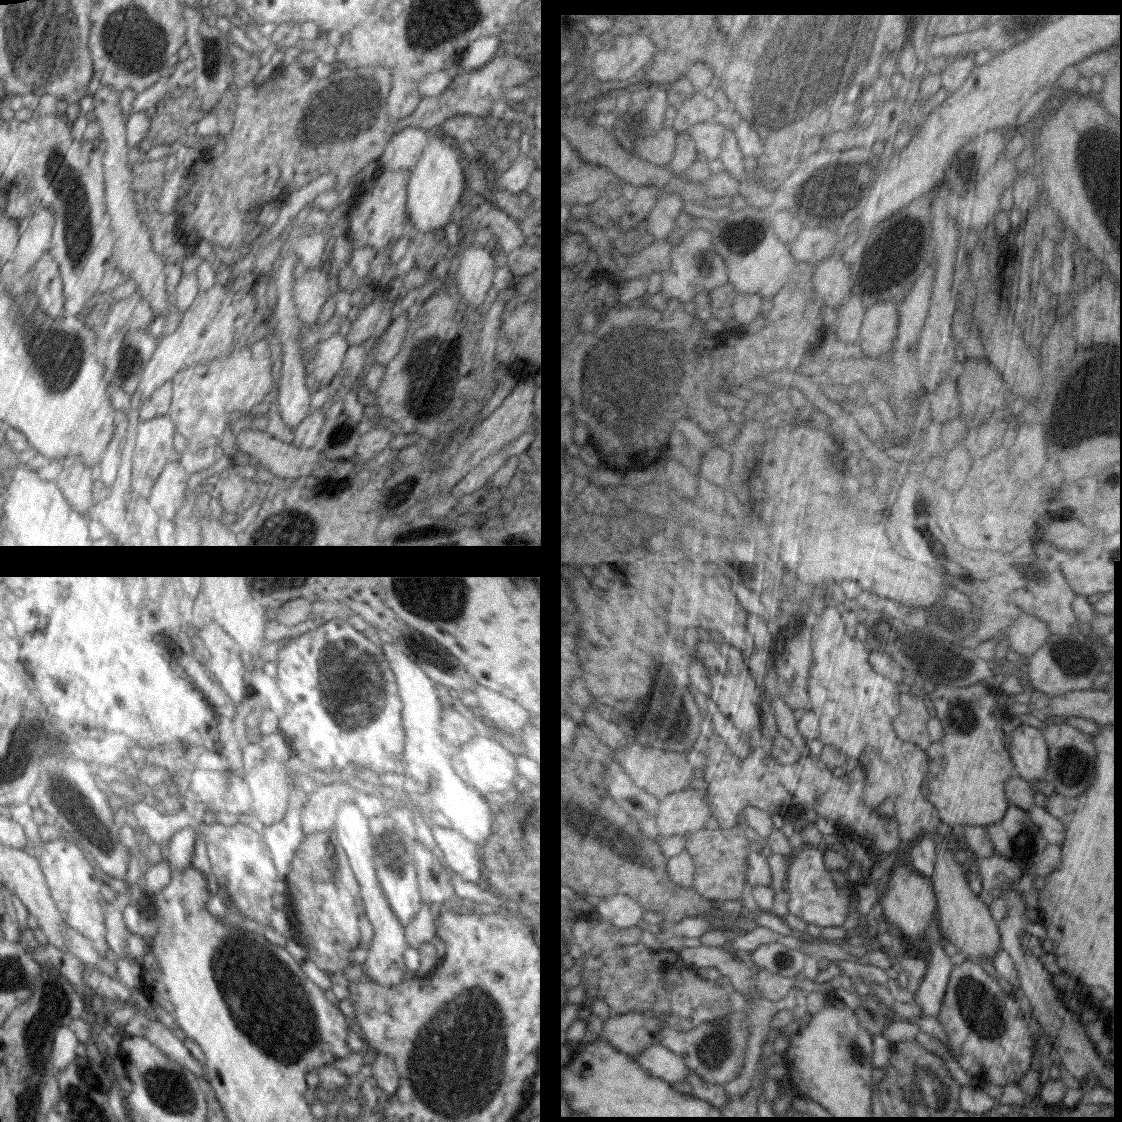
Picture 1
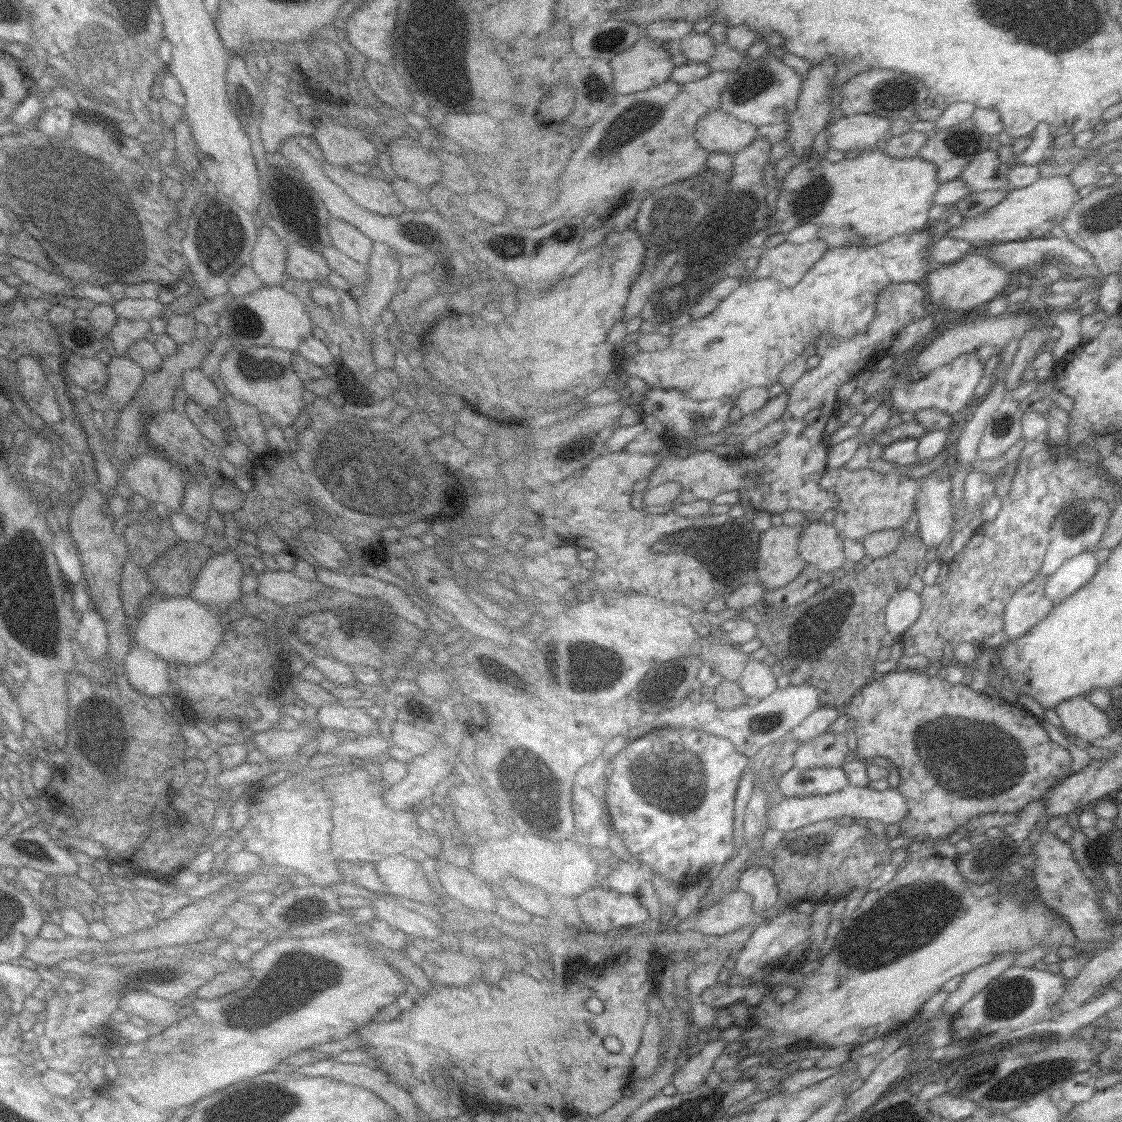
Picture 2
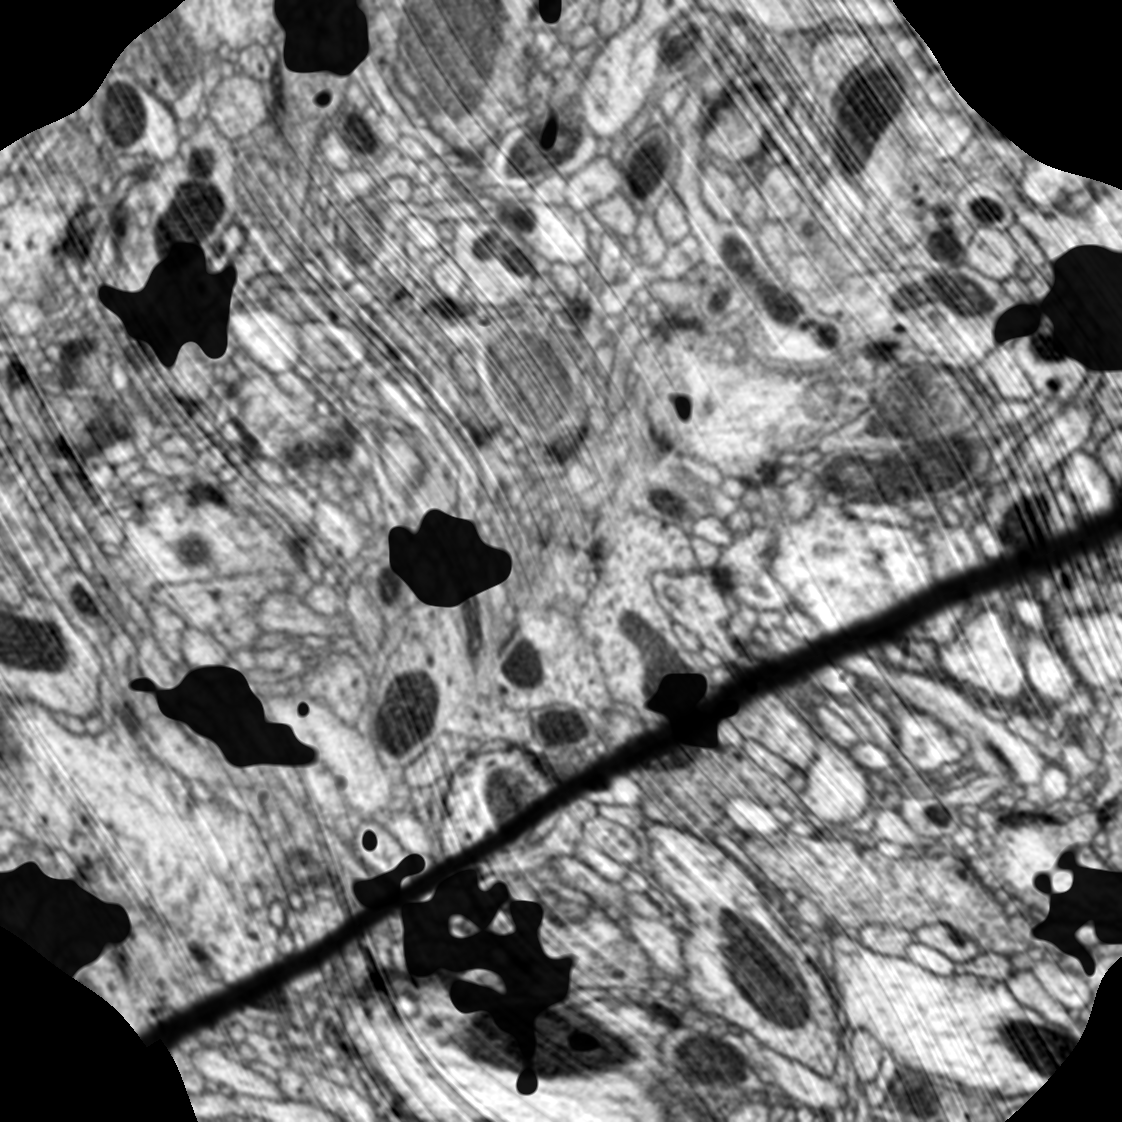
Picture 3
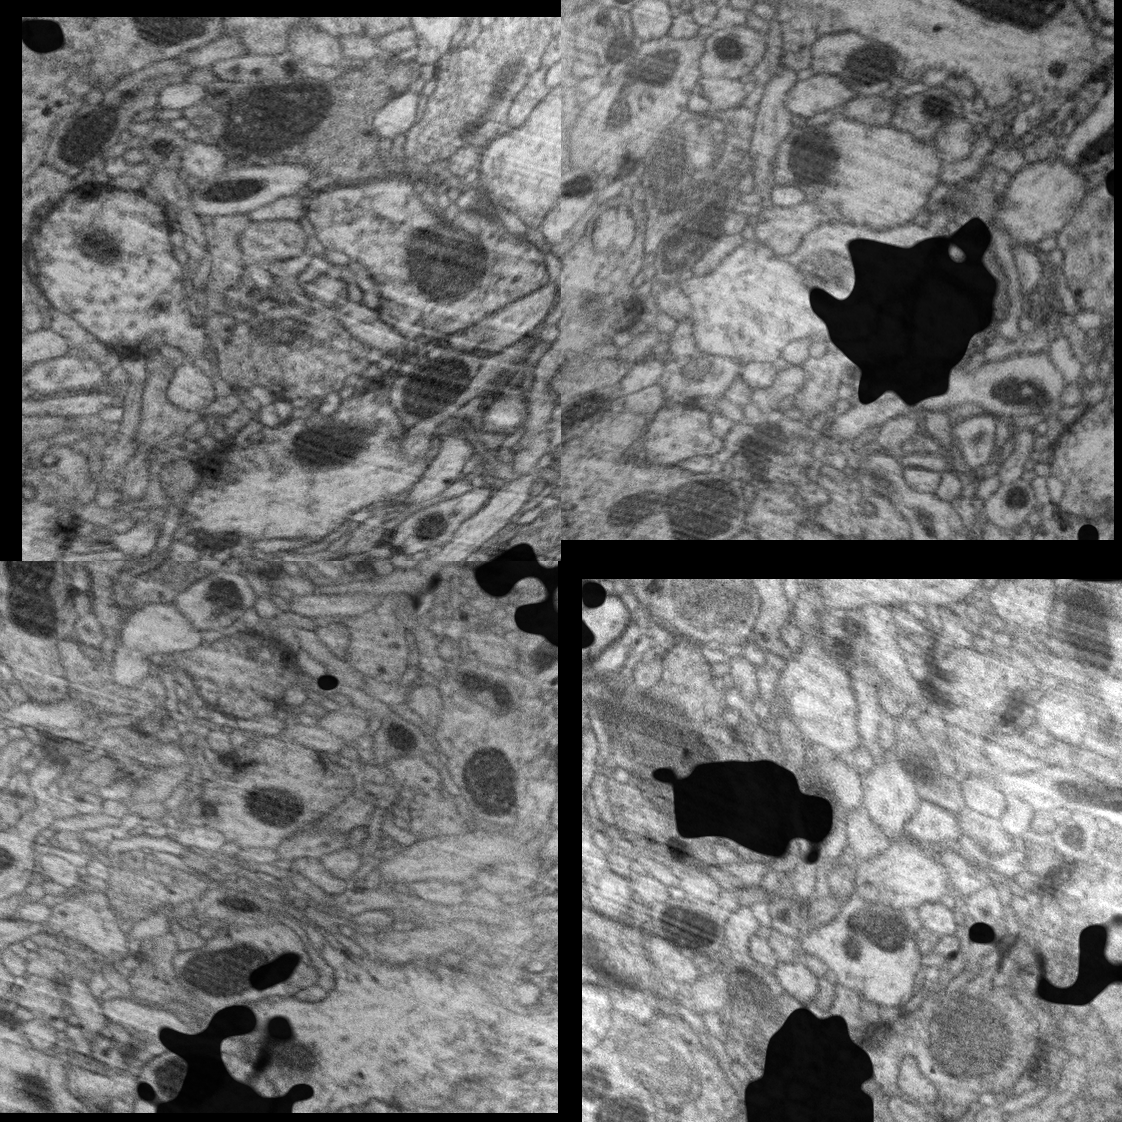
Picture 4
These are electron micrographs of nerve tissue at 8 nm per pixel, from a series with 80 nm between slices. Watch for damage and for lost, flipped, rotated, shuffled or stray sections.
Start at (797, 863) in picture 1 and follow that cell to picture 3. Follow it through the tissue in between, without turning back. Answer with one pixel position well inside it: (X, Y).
(925, 741)

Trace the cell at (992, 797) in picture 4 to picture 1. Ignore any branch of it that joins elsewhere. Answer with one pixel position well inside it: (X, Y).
(878, 325)

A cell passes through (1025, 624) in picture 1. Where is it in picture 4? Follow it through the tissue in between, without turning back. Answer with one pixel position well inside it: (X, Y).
(724, 93)

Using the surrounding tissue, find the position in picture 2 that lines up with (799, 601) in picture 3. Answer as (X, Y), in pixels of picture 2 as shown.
(738, 391)

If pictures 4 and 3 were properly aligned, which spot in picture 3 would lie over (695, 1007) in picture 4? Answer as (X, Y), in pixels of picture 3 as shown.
(322, 180)

